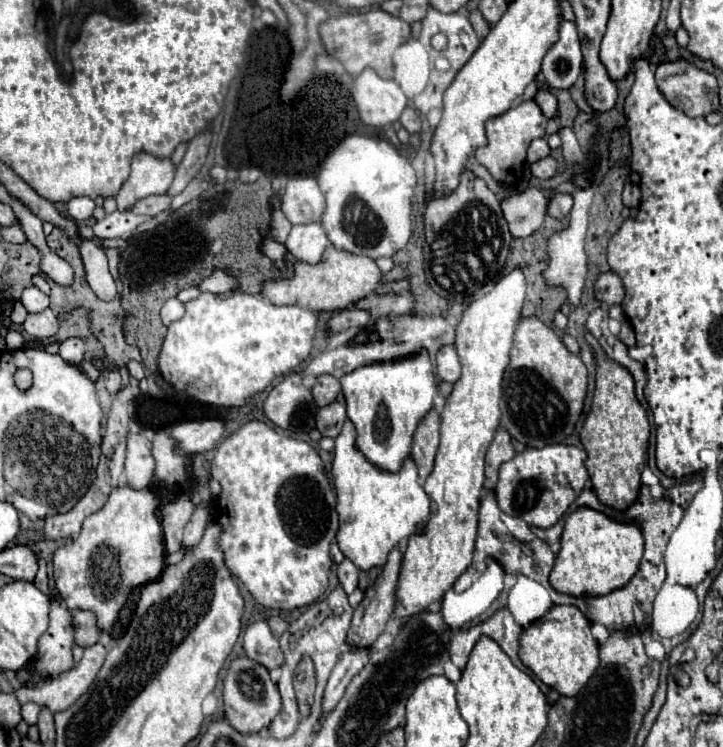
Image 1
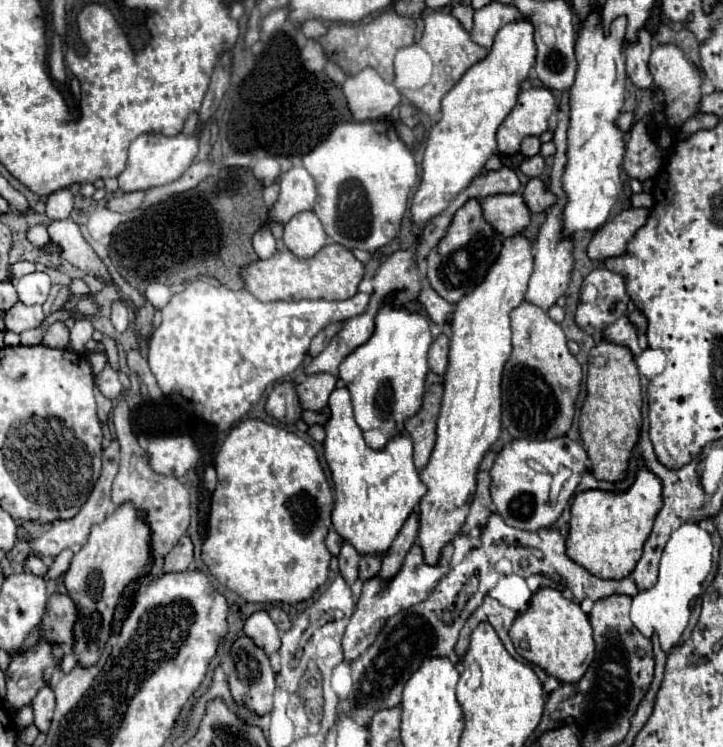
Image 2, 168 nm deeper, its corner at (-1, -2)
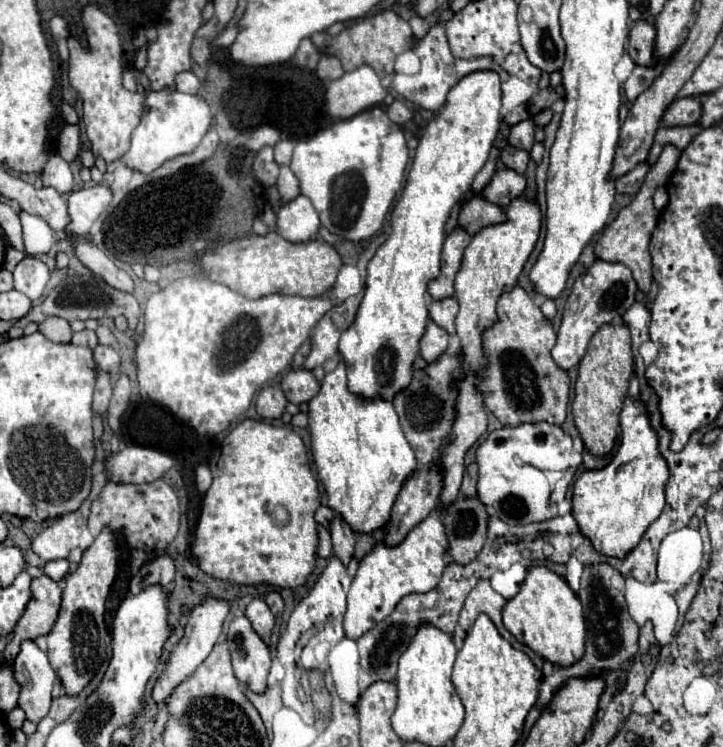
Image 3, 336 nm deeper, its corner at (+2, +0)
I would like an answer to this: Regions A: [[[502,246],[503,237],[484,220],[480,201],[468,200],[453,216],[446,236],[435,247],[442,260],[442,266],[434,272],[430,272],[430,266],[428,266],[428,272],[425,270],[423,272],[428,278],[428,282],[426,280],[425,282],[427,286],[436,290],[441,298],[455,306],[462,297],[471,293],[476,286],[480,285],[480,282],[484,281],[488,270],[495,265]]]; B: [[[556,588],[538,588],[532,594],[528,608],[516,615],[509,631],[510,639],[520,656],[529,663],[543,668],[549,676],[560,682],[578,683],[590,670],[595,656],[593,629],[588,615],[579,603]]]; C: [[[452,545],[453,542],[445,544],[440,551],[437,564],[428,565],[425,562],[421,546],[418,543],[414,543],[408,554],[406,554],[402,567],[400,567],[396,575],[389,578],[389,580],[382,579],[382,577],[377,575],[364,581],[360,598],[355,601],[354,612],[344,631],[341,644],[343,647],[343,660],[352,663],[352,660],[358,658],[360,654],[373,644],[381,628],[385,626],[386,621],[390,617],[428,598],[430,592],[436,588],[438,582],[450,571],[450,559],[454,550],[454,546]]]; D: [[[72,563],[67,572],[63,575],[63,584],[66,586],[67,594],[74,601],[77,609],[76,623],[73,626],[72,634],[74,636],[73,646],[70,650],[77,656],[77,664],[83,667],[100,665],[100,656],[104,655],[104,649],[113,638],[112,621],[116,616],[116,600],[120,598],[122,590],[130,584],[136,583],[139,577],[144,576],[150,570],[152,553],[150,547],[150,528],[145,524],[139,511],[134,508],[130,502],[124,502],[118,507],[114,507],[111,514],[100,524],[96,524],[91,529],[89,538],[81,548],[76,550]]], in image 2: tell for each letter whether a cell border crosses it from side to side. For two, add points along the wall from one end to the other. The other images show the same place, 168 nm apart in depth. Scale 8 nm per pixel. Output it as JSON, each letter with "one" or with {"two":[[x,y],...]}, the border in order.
{"A":"one","B":"one","C":"one","D":"one"}

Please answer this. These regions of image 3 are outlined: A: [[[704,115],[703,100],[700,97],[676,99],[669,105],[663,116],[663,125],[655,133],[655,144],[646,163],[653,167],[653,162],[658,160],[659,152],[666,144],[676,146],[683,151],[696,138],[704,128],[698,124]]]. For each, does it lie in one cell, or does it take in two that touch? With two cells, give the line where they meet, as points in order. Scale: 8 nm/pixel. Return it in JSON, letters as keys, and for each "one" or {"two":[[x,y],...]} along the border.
{"A":{"two":[[663,124],[666,126],[697,124]]}}

